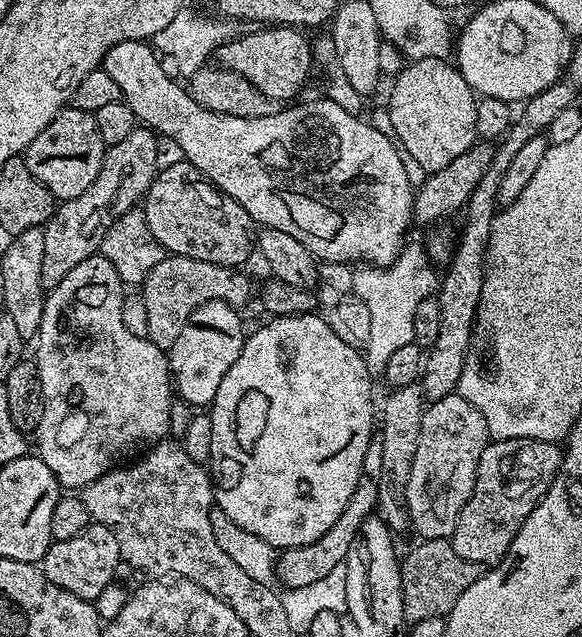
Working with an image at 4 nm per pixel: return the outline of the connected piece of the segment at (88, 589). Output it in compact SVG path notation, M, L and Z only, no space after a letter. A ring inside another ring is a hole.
M93 522L74 538L53 540L44 555L42 571L45 578L54 582L54 586L83 600L95 602L98 594L102 594L102 590L106 590L106 586L117 579L116 567L121 567L121 564L118 538L114 538L114 534L106 530L106 526Z

